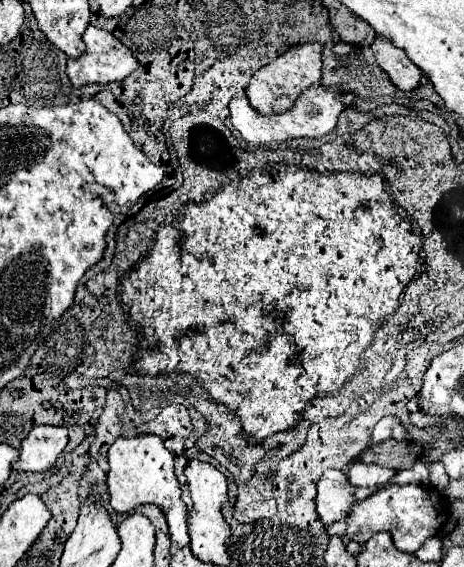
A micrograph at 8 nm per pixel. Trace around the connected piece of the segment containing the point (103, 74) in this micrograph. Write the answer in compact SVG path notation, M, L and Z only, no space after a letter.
M89 26L85 36L83 36L83 40L87 44L87 50L83 52L83 58L75 58L75 60L69 58L67 60L67 76L69 76L69 80L71 80L71 84L75 88L91 84L91 82L97 82L97 84L117 82L117 80L127 78L133 70L139 68L139 62L135 60L131 50L125 48L111 32L95 28L95 26Z

